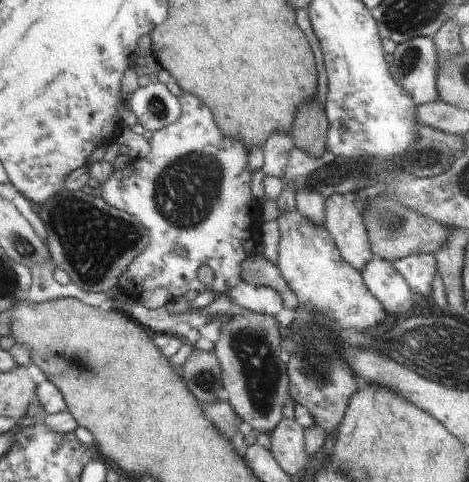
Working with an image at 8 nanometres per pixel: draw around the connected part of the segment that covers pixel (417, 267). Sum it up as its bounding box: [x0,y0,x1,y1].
[393,253,437,299]

